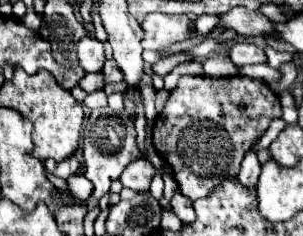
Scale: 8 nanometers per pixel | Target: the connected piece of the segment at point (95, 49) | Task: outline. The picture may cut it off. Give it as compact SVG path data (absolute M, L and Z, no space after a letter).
M85 35L83 39L79 39L77 43L77 59L79 65L89 71L89 73L99 73L103 69L105 63L105 51L103 51L103 43L97 41L91 35Z

